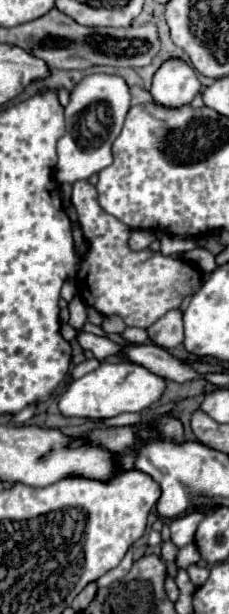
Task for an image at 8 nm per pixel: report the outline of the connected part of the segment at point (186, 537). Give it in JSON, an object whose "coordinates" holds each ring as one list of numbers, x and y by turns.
{"coordinates":[[192,511,192,513,186,513,182,517,176,517,172,519,170,523,170,535,172,535,172,543,180,549,188,543,194,541,194,531,198,529,198,523,204,519,206,515,202,511]]}

